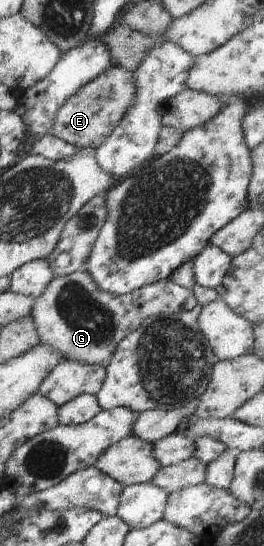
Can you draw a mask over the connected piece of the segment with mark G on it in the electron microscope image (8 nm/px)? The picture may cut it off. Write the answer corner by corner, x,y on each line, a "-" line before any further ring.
84,270
63,277
54,277
47,284
46,290
35,299
30,316
41,342
49,344
54,350
57,350
62,359
106,367
106,363
112,358
118,343
130,332
136,330
144,319
166,313
182,313
185,310
192,310
198,303
192,289
181,287
169,278
139,288
130,294
116,296
98,288
92,277

